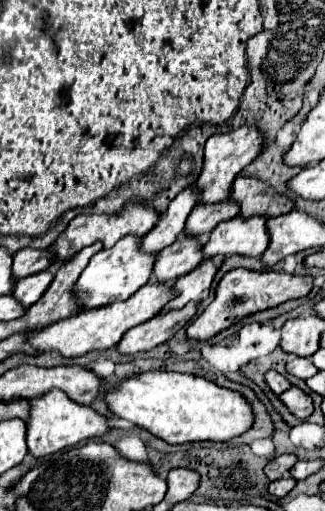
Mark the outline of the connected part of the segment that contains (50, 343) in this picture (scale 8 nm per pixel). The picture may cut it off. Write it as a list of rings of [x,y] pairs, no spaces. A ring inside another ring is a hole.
[[[150,279],[128,301],[112,303],[112,305],[98,307],[98,309],[80,311],[74,317],[62,319],[60,323],[48,325],[42,331],[34,333],[30,337],[30,343],[32,343],[32,347],[36,347],[42,353],[44,351],[58,351],[64,357],[80,357],[80,355],[90,353],[90,351],[104,351],[104,349],[110,349],[110,347],[118,345],[122,335],[128,329],[132,329],[132,327],[156,317],[172,297],[174,297],[174,283],[158,283],[158,281]]]

